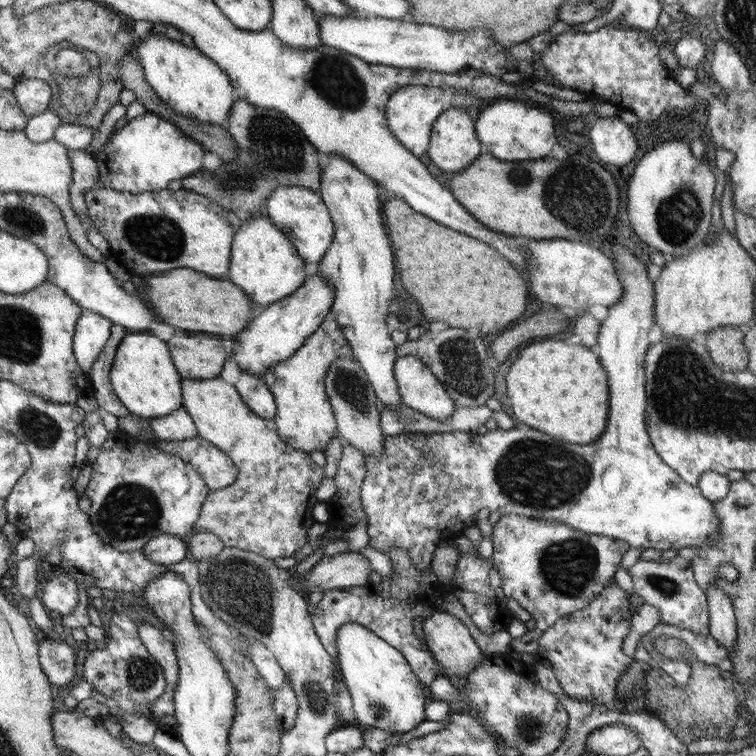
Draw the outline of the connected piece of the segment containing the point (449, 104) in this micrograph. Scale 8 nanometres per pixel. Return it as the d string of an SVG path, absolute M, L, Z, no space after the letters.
M410 85L399 88L391 96L391 100L387 104L387 123L392 134L395 134L395 137L408 150L411 150L412 154L422 156L429 149L431 140L430 132L433 132L435 122L444 112L451 108L460 107L479 110L488 103L482 97L463 93L462 91L448 87Z

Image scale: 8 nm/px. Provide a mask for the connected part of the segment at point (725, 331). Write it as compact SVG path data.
M722 327L707 334L706 346L716 366L726 372L745 370L749 352L744 346L745 333L740 327Z

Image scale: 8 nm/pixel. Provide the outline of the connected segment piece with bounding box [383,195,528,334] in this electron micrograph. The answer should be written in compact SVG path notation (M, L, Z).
M390 195L386 199L383 213L389 237L394 244L396 259L399 260L398 266L404 290L416 300L428 322L446 322L452 328L464 328L464 330L478 328L480 332L488 334L508 328L510 322L522 316L522 312L526 310L528 286L522 280L522 274L492 246L476 238L470 238L466 234L460 234L452 230L452 227L444 226L443 223L420 214L420 211L414 210L397 196Z

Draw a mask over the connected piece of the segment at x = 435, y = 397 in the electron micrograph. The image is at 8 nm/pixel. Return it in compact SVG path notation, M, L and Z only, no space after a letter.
M414 355L400 356L395 373L404 405L436 420L448 421L452 418L455 401L423 359Z

